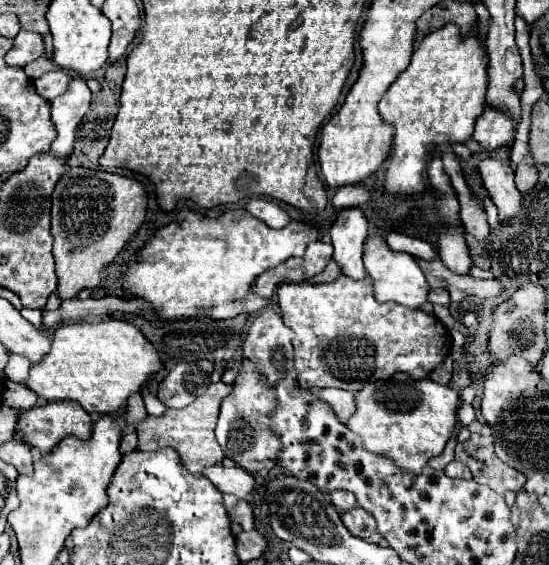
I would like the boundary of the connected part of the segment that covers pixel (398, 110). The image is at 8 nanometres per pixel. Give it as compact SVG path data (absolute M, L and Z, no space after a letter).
M447 25L429 33L419 43L409 67L379 101L379 113L395 127L393 153L387 161L385 191L403 195L423 191L423 173L433 149L455 141L465 143L471 137L477 117L485 111L485 93L489 85L485 69L487 51L477 35L477 25L465 37L459 27Z

